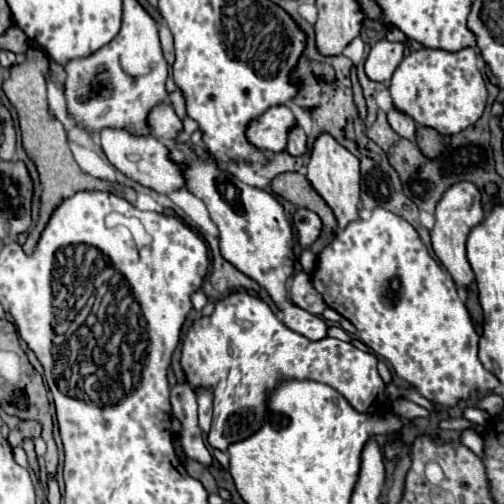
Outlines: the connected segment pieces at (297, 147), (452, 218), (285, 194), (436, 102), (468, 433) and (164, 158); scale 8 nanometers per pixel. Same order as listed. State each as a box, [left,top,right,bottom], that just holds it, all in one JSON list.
[[287,126,307,156],[431,182,483,288],[271,172,333,214],[389,48,487,136],[461,426,483,456],[101,128,183,194]]

